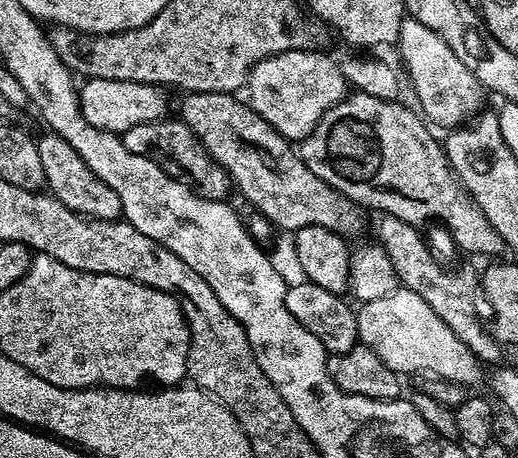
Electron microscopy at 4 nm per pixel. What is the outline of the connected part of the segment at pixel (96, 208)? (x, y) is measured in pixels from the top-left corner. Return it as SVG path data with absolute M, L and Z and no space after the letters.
M44 134L36 140L38 146L38 158L42 158L42 170L44 171L44 183L47 191L62 202L62 206L70 206L78 214L88 217L90 220L119 220L123 217L122 198L78 158L78 150L66 142L66 138Z

